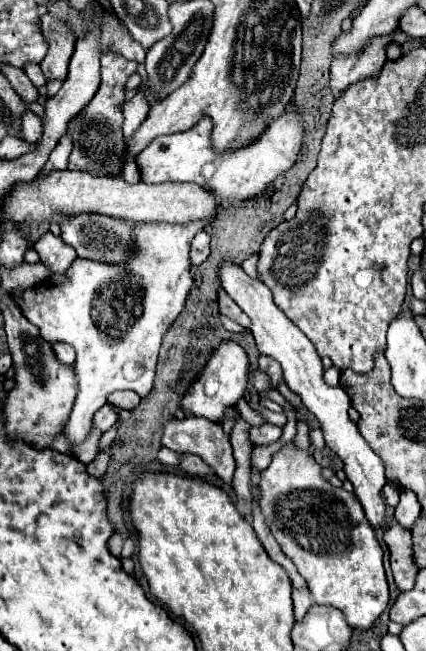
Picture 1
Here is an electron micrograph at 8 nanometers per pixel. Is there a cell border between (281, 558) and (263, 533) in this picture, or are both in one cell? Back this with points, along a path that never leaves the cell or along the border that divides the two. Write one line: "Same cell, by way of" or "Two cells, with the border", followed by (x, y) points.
Same cell, by way of (273, 547)

